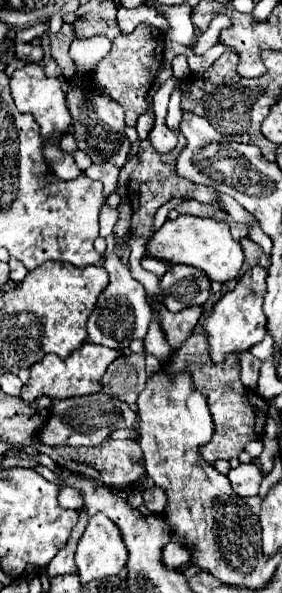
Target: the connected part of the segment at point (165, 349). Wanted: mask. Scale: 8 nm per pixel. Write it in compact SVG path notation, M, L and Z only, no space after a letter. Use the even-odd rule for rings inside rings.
M156 312L152 316L152 324L148 328L148 334L144 336L144 350L152 356L156 356L159 361L169 358L172 348L165 339L164 332L160 332L160 322L156 320Z

